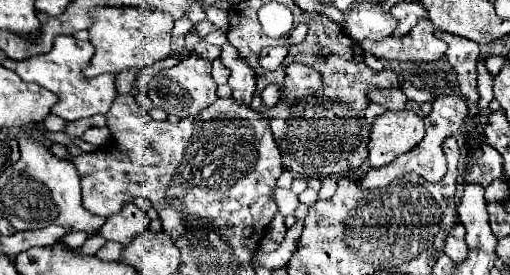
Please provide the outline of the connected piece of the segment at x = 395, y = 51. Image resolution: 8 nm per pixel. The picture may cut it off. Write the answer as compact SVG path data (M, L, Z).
M421 18L417 26L403 38L391 40L383 38L371 44L371 54L381 60L411 60L411 62L431 62L445 56L447 44L435 36L435 28L427 18Z

